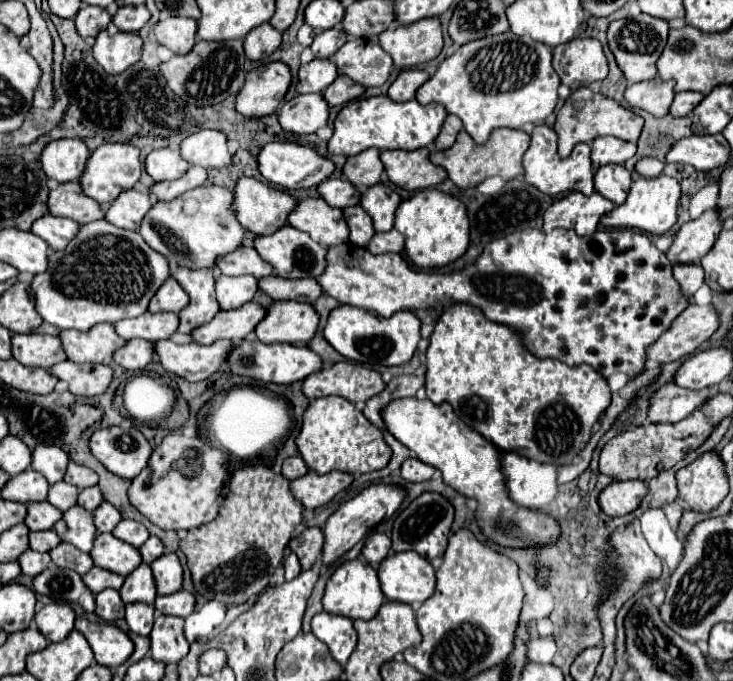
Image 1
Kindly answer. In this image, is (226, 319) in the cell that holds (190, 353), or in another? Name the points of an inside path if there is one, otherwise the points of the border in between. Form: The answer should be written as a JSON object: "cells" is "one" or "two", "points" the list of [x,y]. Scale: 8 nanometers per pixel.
{"cells":"two","points":[[188,340],[196,342],[197,344],[209,345],[213,342],[220,341],[222,339],[227,339],[228,341],[233,341],[235,344]]}

